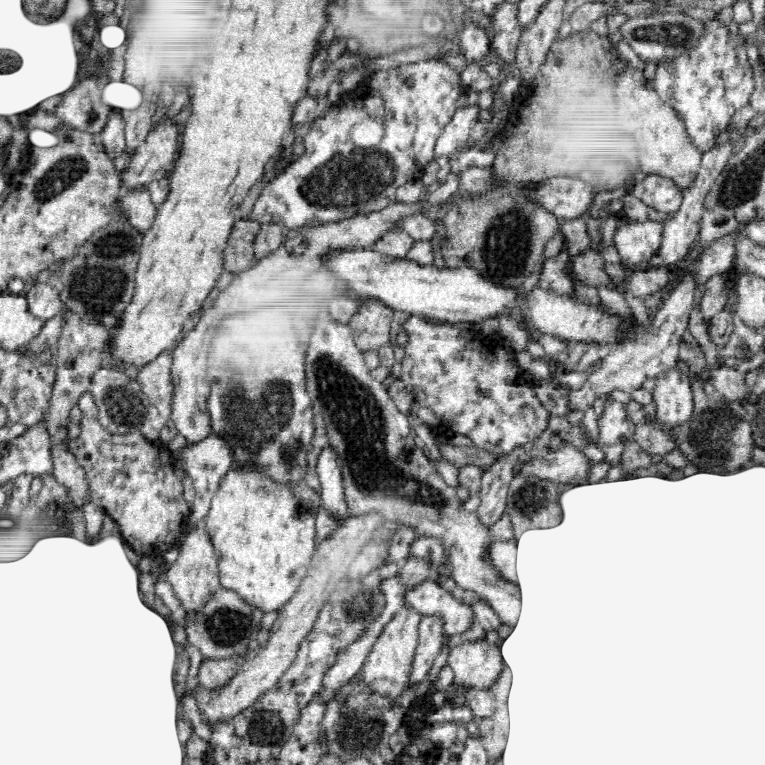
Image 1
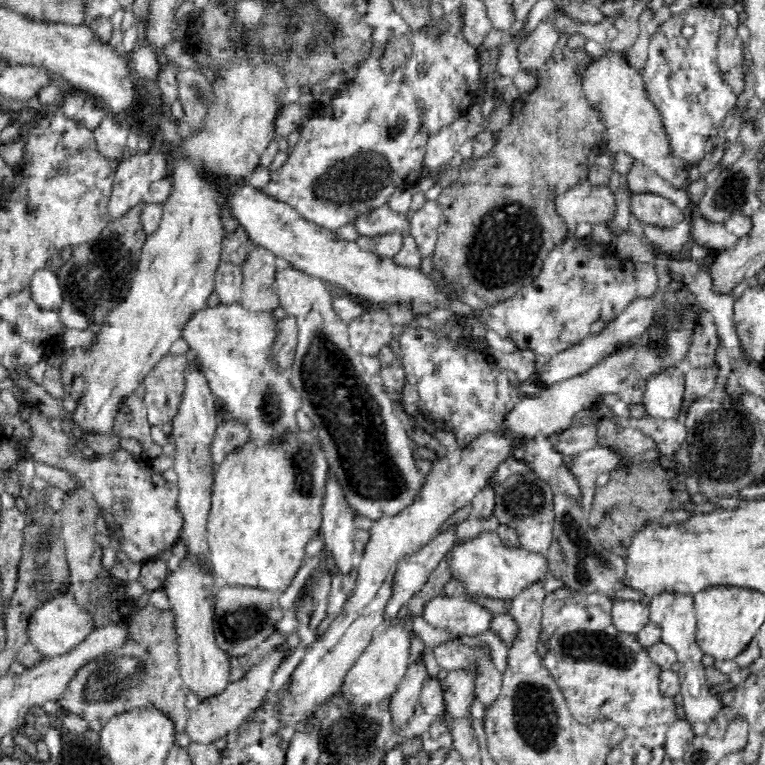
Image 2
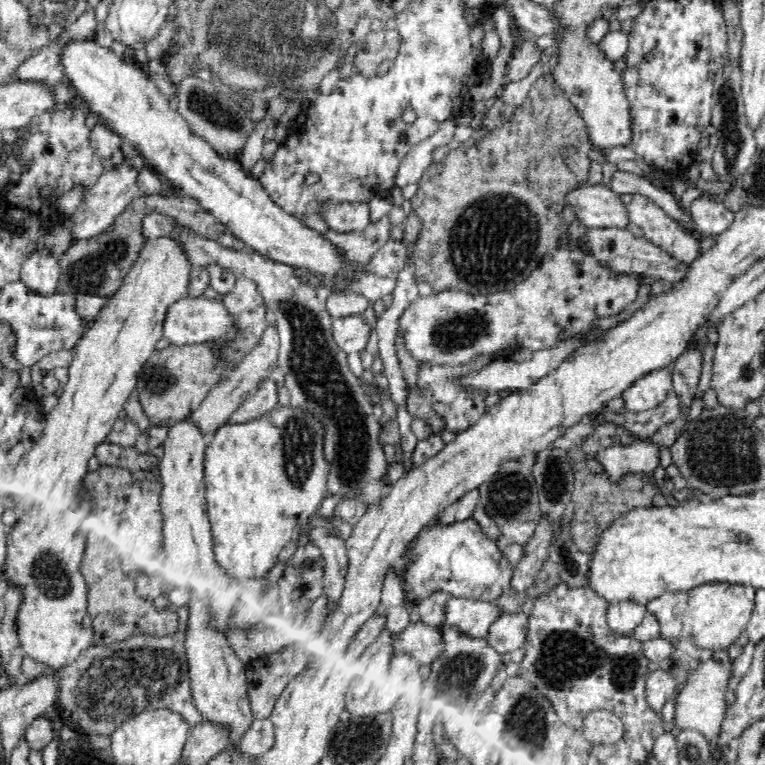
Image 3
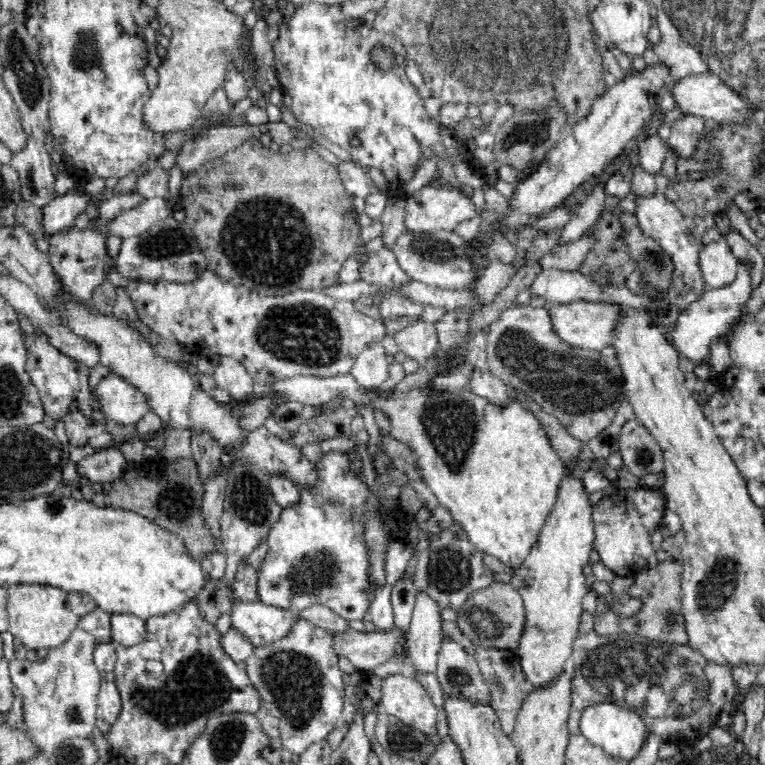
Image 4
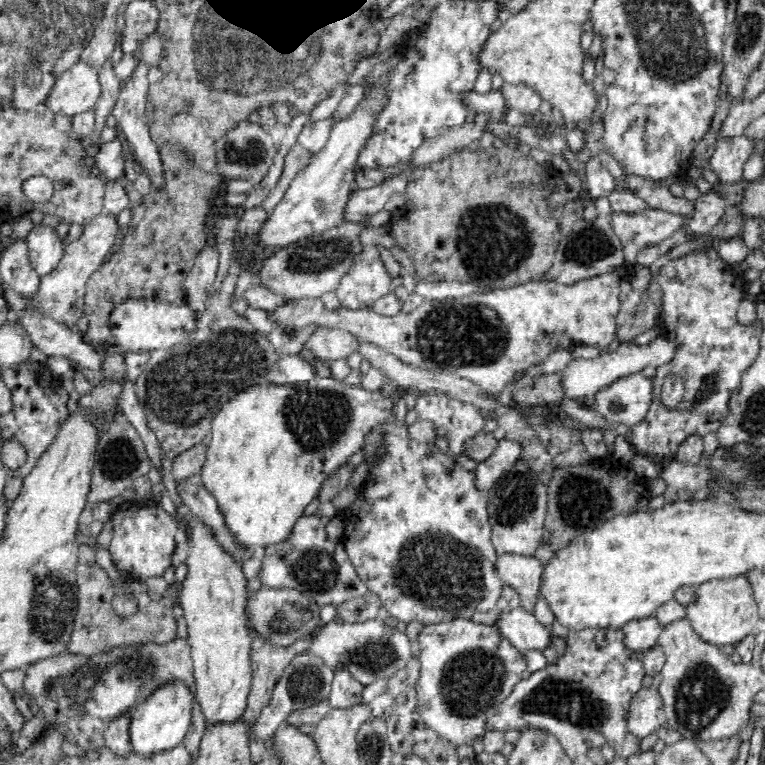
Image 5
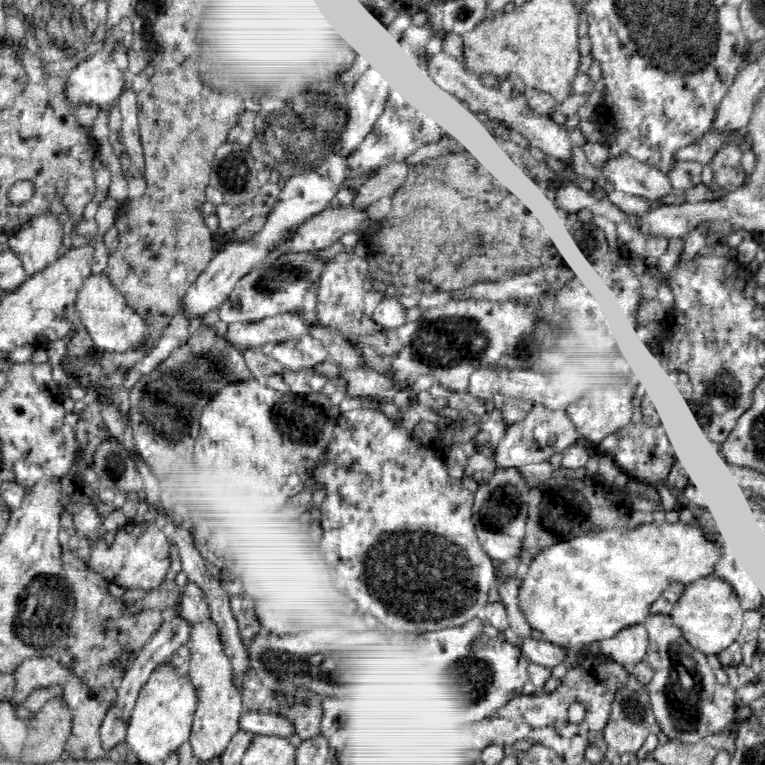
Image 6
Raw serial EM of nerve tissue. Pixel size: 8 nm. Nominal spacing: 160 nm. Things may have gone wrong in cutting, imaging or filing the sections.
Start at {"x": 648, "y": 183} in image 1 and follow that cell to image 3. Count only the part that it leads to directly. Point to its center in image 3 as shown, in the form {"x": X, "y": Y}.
{"x": 668, "y": 234}

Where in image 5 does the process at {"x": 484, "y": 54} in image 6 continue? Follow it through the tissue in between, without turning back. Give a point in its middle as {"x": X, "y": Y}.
{"x": 542, "y": 47}

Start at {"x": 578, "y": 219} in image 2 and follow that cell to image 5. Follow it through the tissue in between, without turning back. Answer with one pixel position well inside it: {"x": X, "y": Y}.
{"x": 636, "y": 231}

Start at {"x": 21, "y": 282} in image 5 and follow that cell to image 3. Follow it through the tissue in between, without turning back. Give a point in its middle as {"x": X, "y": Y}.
{"x": 41, "y": 326}

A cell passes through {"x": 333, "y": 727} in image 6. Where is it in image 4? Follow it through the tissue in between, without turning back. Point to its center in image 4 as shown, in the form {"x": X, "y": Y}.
{"x": 423, "y": 637}

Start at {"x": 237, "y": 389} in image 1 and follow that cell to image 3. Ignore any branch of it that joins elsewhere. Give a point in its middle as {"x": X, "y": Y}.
{"x": 197, "y": 321}

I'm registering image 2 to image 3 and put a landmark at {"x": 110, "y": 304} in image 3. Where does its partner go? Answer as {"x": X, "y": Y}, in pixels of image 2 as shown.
{"x": 118, "y": 308}

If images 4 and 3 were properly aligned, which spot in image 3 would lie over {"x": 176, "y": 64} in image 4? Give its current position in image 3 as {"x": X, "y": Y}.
{"x": 580, "y": 60}

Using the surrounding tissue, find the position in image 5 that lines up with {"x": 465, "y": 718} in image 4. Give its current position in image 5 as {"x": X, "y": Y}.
{"x": 299, "y": 718}

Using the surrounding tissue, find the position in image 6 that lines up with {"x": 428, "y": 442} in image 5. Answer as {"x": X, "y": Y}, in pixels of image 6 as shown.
{"x": 416, "y": 451}

